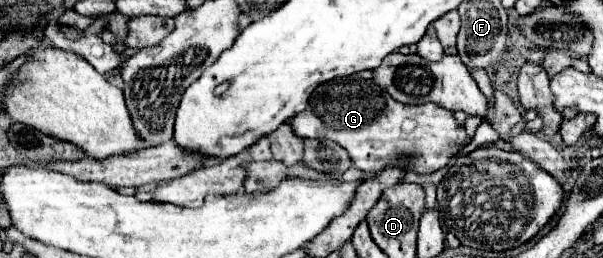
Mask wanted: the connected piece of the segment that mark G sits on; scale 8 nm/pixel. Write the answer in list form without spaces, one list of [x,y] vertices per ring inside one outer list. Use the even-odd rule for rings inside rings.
[[[359,75],[319,85],[307,109],[291,119],[291,127],[301,139],[331,139],[339,143],[351,155],[353,165],[371,175],[379,173],[391,161],[405,163],[409,171],[435,173],[449,163],[467,139],[465,129],[457,125],[451,111],[433,103],[397,103],[375,81],[365,81]]]

